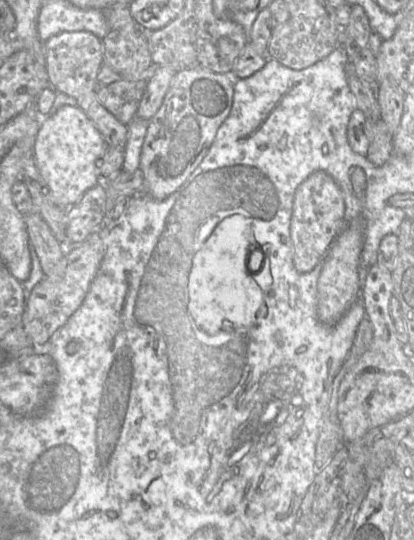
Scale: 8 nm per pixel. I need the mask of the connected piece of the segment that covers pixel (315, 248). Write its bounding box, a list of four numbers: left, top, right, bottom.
[290,170,346,273]

